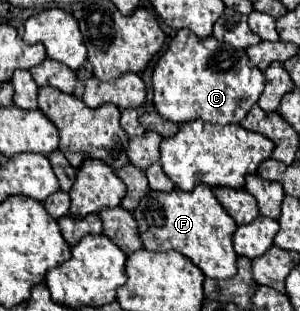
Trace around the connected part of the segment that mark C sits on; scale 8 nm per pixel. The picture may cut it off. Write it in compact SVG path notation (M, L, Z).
M178 31L168 51L160 57L152 73L156 111L174 121L186 123L204 119L208 123L240 123L264 91L264 73L254 67L246 51L218 43L214 37L198 39L192 31Z

